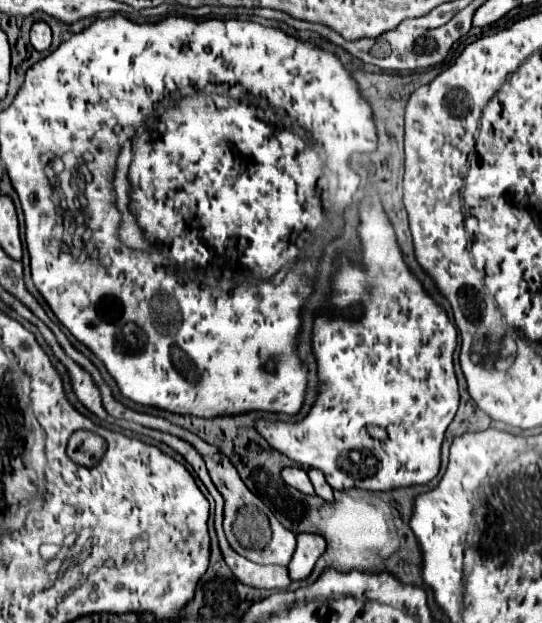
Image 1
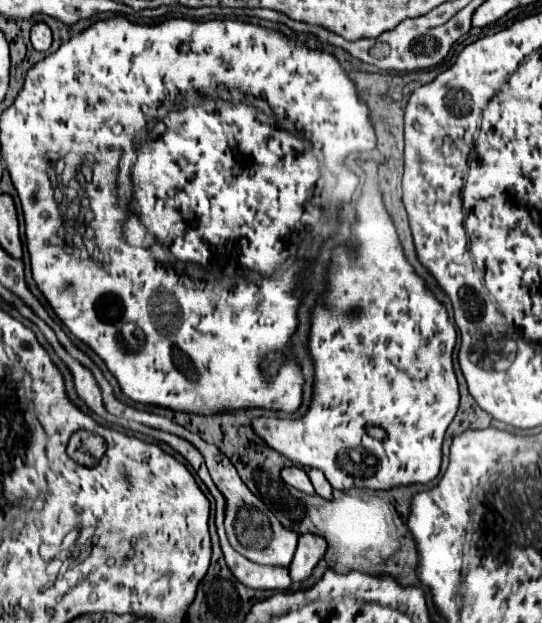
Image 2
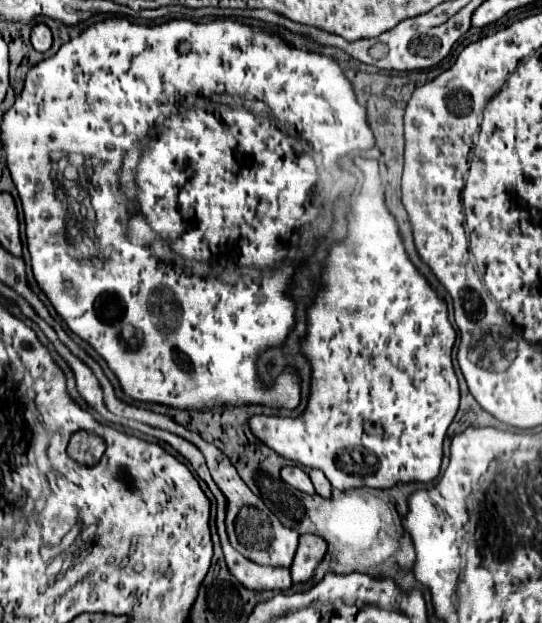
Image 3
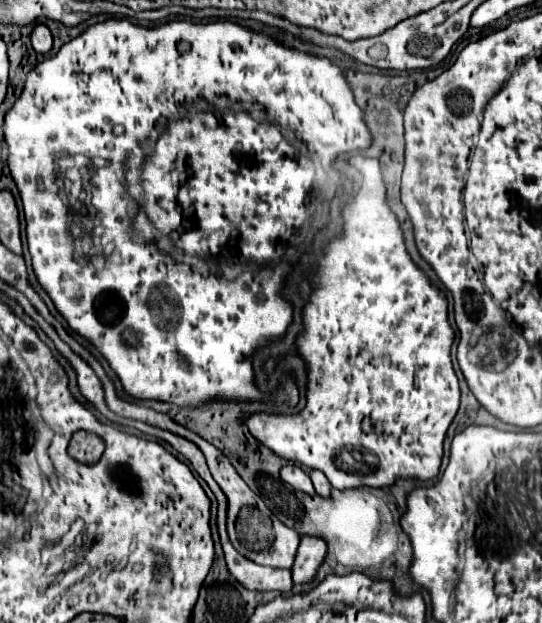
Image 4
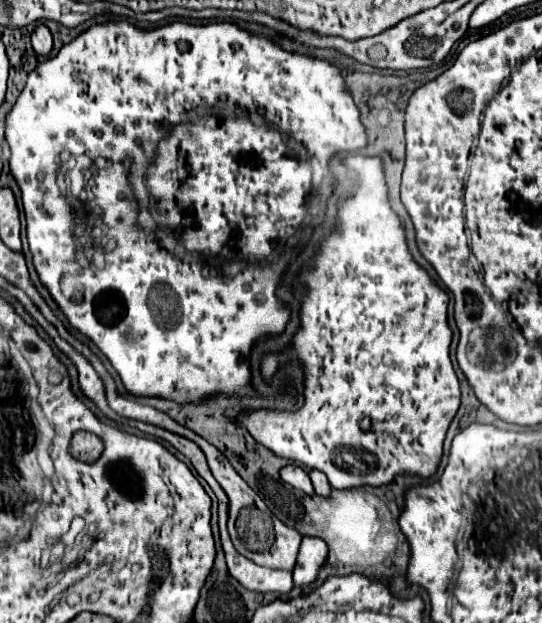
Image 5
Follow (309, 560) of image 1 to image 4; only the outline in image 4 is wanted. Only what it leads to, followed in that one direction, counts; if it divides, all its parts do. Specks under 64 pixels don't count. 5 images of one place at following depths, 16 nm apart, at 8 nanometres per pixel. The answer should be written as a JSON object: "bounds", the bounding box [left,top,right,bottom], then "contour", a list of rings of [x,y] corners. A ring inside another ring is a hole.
{"bounds":[292,536,326,584],"contour":[[[302,536],[300,542],[300,552],[296,556],[296,564],[292,568],[292,578],[294,584],[308,584],[316,578],[316,572],[320,568],[320,564],[326,558],[326,544],[324,540],[316,538],[316,536]]]}

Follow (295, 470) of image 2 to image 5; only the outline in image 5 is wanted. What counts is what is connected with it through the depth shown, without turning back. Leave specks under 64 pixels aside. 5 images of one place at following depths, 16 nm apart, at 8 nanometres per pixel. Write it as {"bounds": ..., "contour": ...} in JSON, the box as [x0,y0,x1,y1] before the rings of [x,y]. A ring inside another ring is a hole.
{"bounds":[280,464,314,496],"contour":[[[288,464],[282,468],[280,472],[282,480],[290,486],[294,486],[296,490],[302,490],[304,494],[308,496],[314,496],[314,490],[312,490],[312,484],[310,484],[310,478],[308,478],[308,472],[300,466],[294,466],[294,464]]]}

